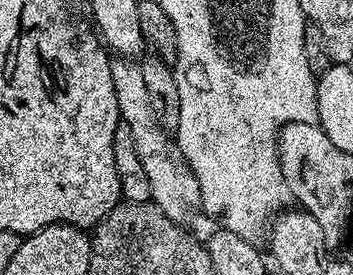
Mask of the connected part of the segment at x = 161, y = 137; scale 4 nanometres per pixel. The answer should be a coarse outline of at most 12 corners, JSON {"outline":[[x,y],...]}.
{"outline":[[112,64],[120,120],[150,179],[151,202],[181,224],[200,185],[157,124],[139,65]]}

